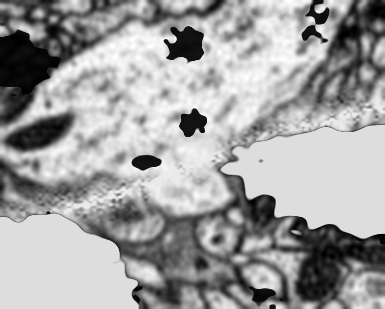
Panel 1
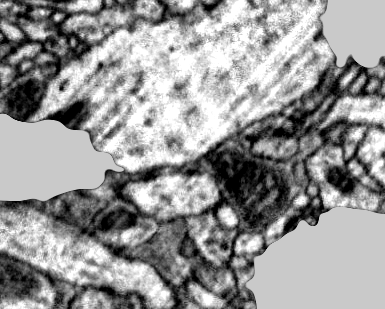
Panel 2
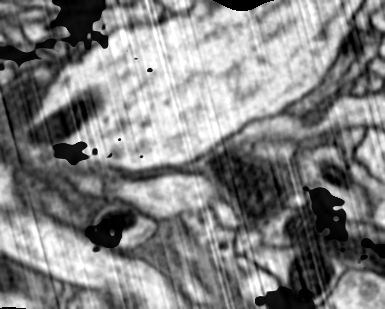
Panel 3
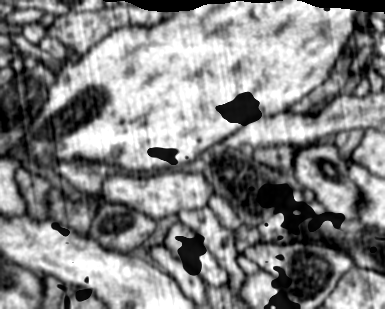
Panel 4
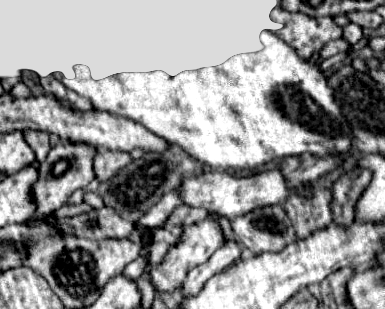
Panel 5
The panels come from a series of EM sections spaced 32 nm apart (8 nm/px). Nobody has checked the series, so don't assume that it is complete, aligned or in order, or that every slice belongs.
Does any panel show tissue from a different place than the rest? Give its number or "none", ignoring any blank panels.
none

